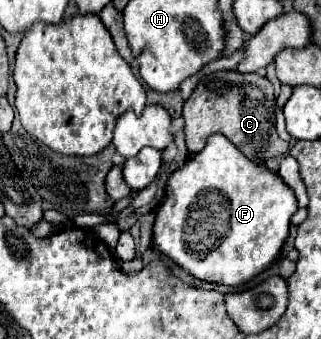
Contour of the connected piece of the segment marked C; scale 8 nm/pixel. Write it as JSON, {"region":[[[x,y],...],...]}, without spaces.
{"region":[[[219,70],[203,76],[183,106],[185,142],[189,152],[203,150],[211,134],[227,136],[247,158],[263,164],[267,158],[283,156],[289,144],[277,136],[275,130],[275,96],[267,78],[257,74],[241,74],[235,70]]]}

